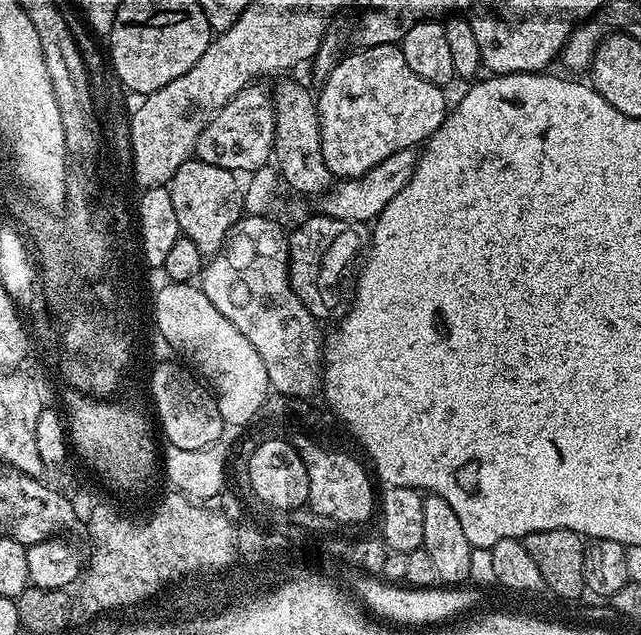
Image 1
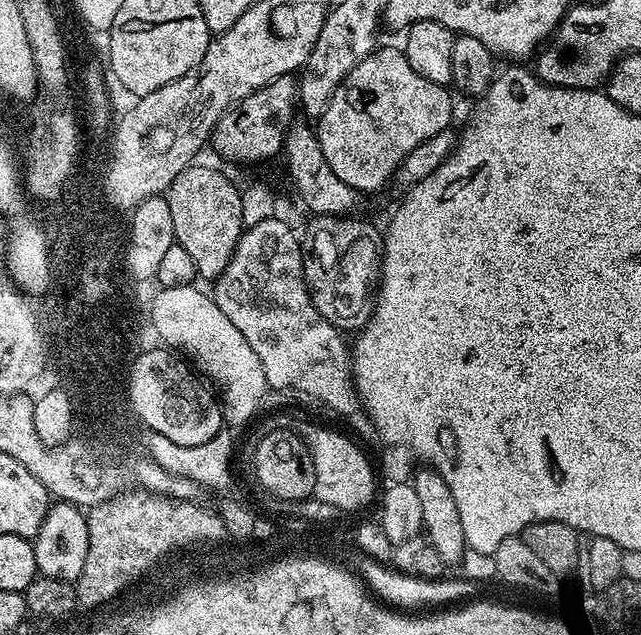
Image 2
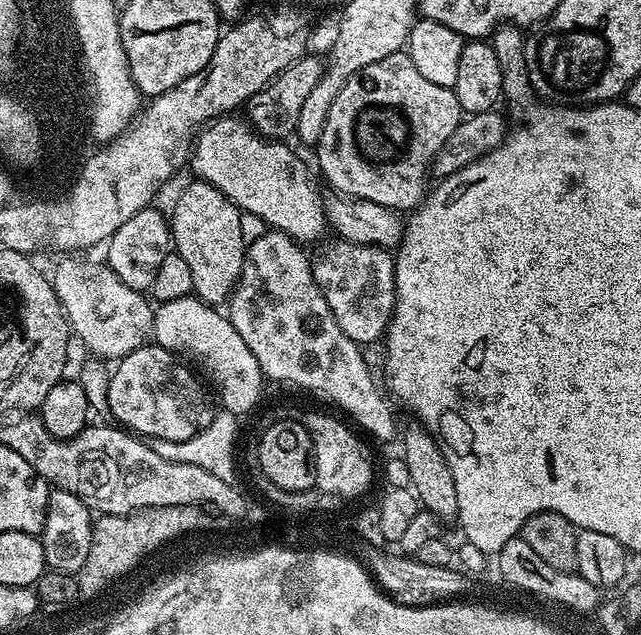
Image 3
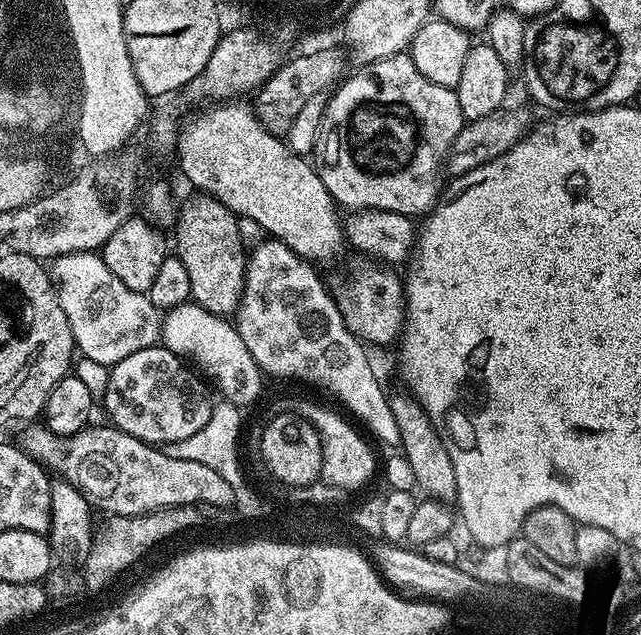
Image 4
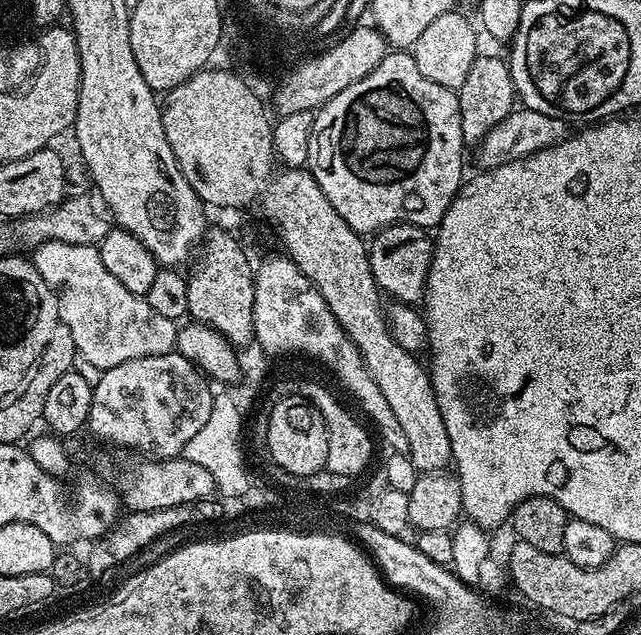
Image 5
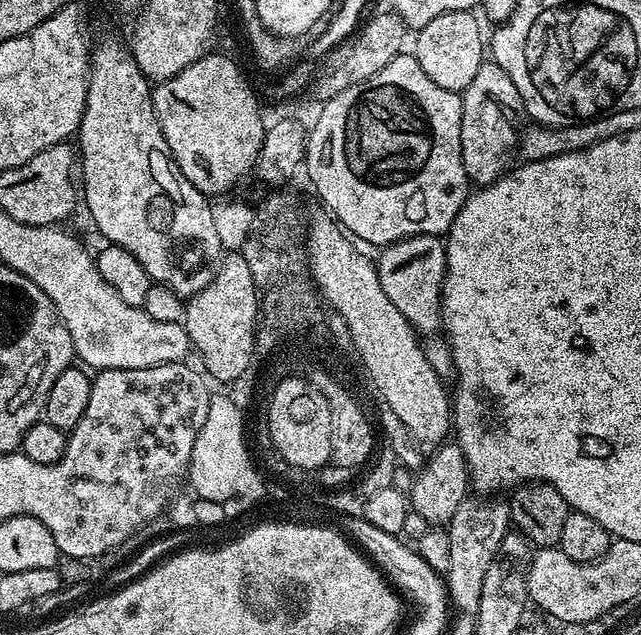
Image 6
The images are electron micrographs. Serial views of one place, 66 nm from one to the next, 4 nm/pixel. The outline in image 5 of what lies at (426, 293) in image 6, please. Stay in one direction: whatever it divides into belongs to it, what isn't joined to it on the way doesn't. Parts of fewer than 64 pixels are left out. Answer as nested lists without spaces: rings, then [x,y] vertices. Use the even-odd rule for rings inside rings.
[[[392,224],[381,228],[371,237],[367,245],[370,270],[376,279],[376,286],[381,293],[388,292],[393,301],[401,304],[419,305],[428,286],[428,271],[432,261],[434,240],[425,229],[413,224]]]

